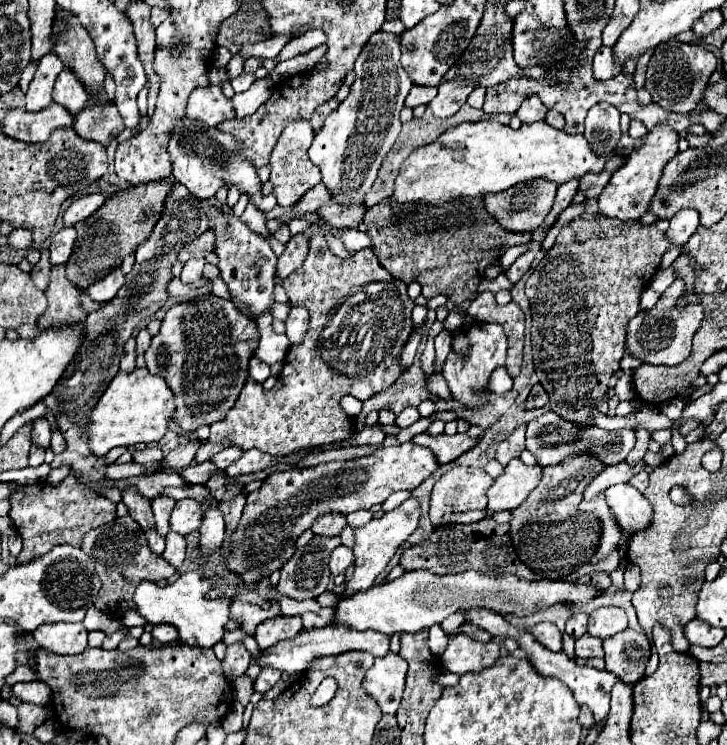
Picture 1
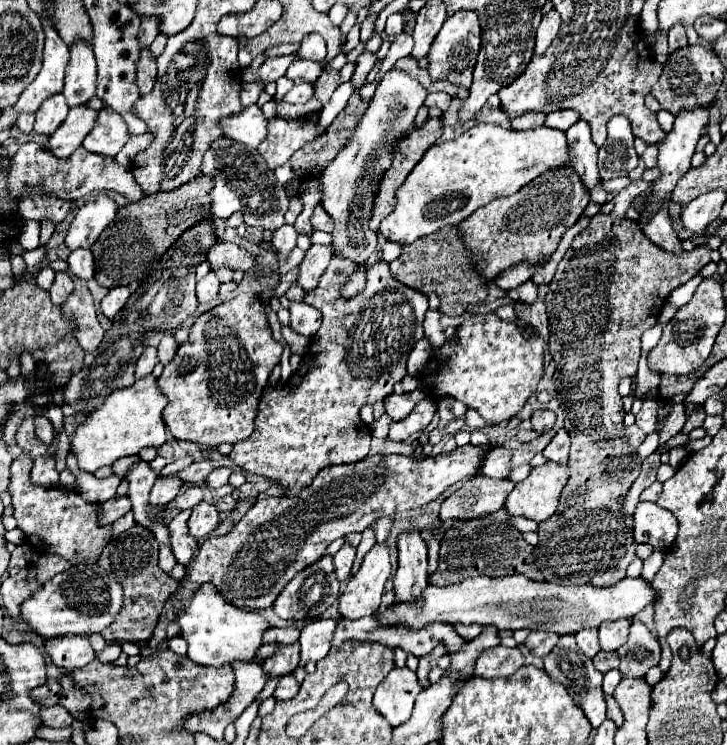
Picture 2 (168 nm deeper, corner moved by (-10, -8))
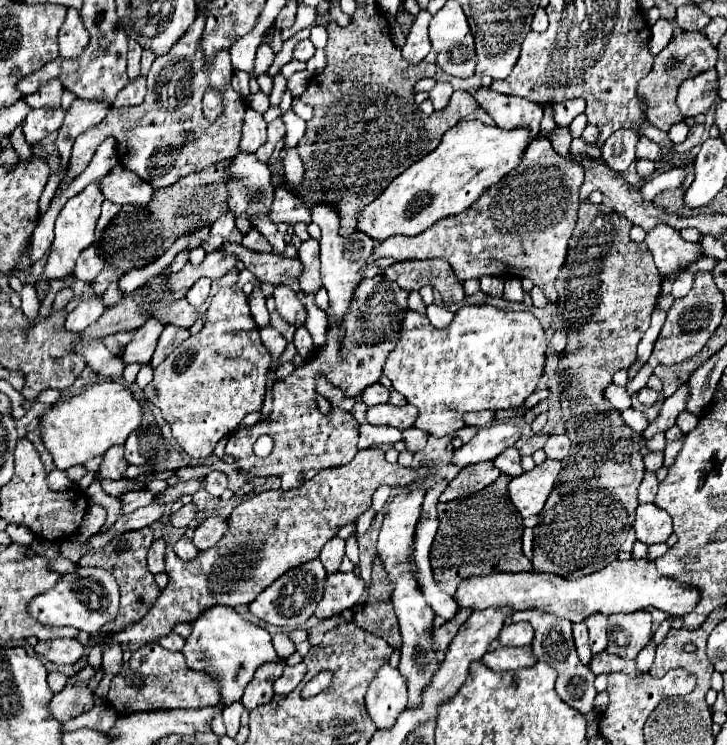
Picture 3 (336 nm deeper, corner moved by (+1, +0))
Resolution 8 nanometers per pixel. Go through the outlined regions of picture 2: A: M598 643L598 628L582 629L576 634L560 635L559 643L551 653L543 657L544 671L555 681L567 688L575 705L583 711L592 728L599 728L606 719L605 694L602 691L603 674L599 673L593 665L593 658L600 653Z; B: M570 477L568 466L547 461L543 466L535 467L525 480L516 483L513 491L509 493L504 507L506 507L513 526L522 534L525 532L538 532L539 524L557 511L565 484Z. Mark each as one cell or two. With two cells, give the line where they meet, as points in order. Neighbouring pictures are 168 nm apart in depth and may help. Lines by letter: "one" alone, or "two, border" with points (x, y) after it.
A: two, border (574, 634), (573, 636), (578, 648), (592, 660)
B: two, border (511, 517), (517, 515), (538, 522)

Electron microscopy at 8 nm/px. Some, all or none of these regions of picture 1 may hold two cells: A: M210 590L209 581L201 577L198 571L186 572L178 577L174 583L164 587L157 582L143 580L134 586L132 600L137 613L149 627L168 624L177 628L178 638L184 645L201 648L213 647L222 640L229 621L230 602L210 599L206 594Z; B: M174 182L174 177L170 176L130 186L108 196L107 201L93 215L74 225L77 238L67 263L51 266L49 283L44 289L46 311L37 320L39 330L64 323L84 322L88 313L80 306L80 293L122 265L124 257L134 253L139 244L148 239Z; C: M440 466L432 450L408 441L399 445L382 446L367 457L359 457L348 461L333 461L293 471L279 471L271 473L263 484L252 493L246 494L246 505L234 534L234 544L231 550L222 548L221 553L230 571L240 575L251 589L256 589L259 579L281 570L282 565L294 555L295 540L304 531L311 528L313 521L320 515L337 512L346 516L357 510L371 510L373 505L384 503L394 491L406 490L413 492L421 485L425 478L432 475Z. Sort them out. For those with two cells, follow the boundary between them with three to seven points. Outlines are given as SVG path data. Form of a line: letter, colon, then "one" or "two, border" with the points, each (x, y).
A: one
B: two, border (64, 264), (66, 277), (82, 291)
C: one

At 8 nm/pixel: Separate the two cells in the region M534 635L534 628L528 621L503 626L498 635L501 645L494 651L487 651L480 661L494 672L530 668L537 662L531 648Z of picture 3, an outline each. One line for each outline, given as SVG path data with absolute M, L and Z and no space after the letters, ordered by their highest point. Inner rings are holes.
M528 621L511 623L511 625L503 626L498 635L499 643L505 647L525 647L531 645L535 632L532 624Z
M531 645L525 647L498 646L494 651L487 651L480 661L494 672L509 671L520 668L530 668L537 660Z

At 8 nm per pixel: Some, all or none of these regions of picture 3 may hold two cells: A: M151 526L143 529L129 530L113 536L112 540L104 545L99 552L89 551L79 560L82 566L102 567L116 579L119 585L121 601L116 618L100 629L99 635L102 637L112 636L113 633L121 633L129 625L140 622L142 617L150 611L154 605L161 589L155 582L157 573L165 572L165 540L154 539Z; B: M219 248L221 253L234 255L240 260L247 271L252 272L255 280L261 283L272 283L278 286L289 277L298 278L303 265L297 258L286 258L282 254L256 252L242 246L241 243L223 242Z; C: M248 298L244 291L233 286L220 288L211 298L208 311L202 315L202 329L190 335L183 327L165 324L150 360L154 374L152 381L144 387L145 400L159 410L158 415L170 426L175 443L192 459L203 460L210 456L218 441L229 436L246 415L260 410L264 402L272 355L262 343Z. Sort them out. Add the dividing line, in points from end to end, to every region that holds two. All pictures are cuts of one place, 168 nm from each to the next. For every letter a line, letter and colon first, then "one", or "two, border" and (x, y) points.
A: two, border (153, 538), (146, 554), (146, 566), (154, 576)
B: one
C: two, border (189, 334), (172, 350), (154, 368)

